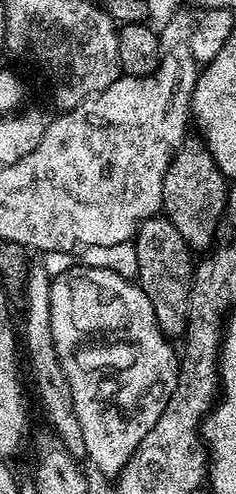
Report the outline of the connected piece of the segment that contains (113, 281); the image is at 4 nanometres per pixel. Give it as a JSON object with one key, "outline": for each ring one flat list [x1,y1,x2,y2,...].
{"outline":[[74,266,63,274,52,277,49,281,51,286,51,334,55,338,55,350,59,354,59,362,63,366,63,374,67,374,67,382,71,382,71,398,75,402,75,414,79,418,79,426,83,426,83,442,87,442,85,456,93,464,114,464,120,466,131,458,131,454,139,446,139,442,159,422,159,414,163,414,163,406,171,398,171,394,177,385,177,370,179,356,170,341,159,330,155,322,155,310,151,310,151,302,147,294,143,294,141,285,132,279,125,279,109,269,88,268]]}

